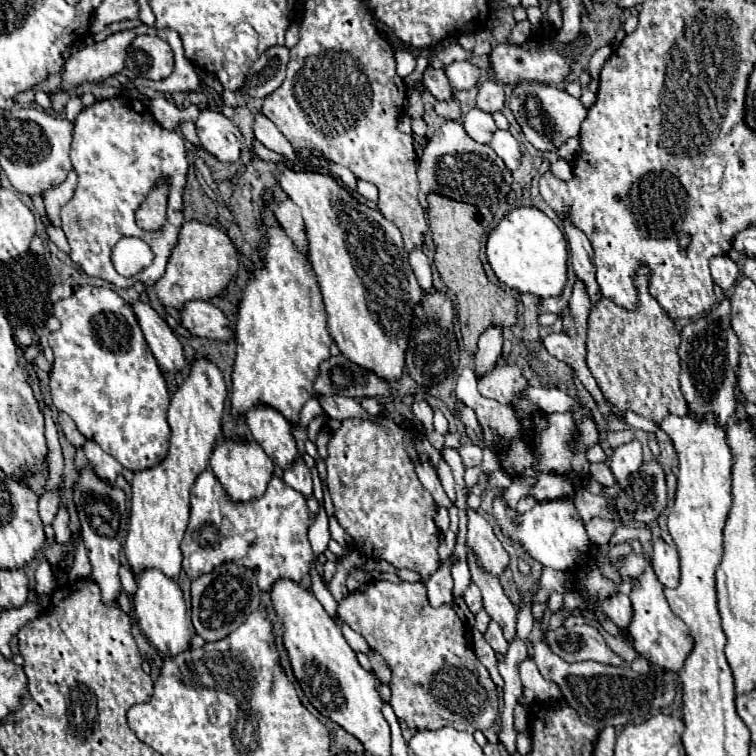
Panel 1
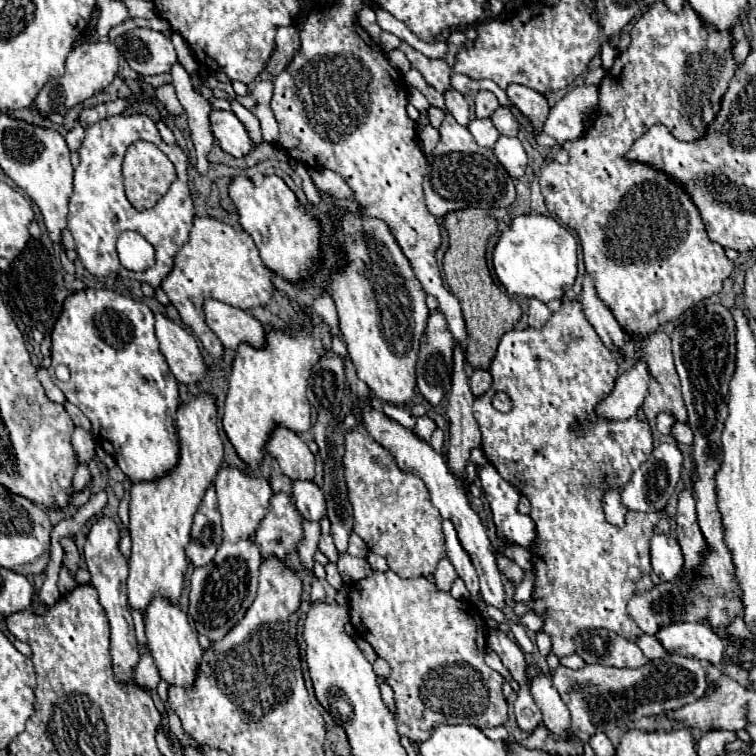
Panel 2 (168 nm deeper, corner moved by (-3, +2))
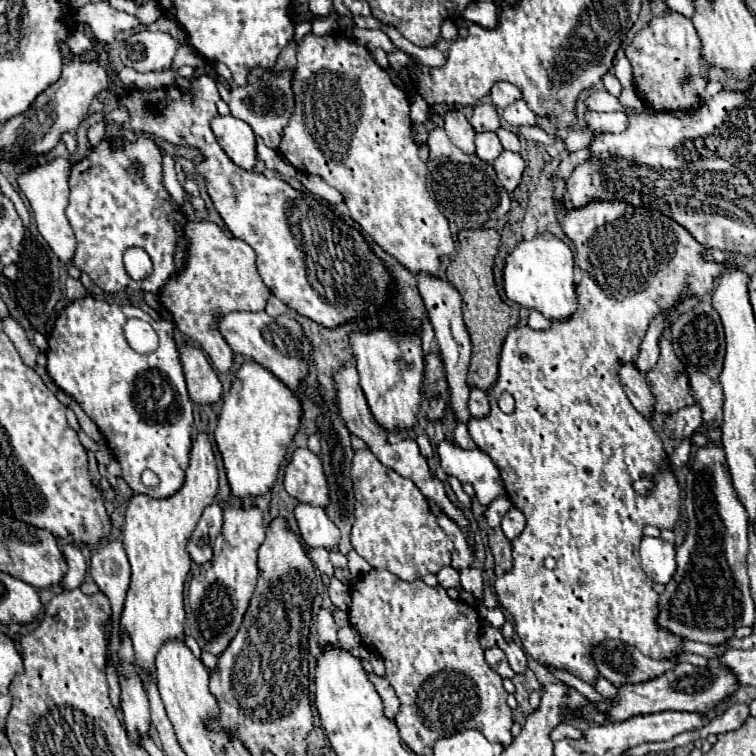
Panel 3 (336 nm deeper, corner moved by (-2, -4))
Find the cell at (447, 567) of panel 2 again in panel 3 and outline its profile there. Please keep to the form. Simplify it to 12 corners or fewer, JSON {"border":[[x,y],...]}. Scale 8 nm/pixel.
{"border":[[453,566],[437,572],[437,580],[443,588],[461,588],[459,572]]}

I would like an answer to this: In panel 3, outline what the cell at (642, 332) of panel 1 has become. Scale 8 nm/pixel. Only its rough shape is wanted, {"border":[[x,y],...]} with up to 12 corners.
{"border":[[661,338],[659,362],[645,376],[655,412],[693,404],[689,374]]}

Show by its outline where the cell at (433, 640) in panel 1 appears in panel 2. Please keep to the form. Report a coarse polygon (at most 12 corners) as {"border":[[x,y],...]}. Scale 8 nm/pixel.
{"border":[[374,572],[350,622],[392,672],[398,732],[504,726],[484,622],[426,578]]}

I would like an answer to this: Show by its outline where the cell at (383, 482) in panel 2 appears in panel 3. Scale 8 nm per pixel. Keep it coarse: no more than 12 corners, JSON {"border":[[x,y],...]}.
{"border":[[369,448],[351,464],[351,542],[409,582],[451,564],[421,490]]}

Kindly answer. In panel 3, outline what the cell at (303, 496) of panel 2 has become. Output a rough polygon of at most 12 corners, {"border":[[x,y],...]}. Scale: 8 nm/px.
{"border":[[299,502],[295,518],[309,548],[337,550],[341,534],[323,508]]}

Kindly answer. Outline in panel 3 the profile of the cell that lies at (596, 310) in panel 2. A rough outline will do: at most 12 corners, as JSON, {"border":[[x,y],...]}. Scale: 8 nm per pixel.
{"border":[[635,366],[619,370],[623,390],[635,410],[649,420],[653,394]]}

